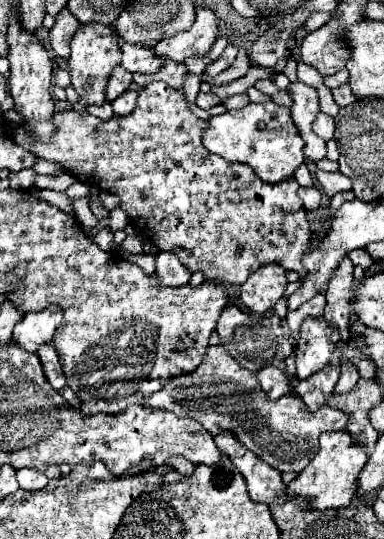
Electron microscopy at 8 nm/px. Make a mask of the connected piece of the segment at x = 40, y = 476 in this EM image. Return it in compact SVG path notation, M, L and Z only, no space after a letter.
M19 469L17 471L17 481L21 485L21 489L27 489L27 491L39 491L47 485L47 475L45 473L39 473L35 469Z

